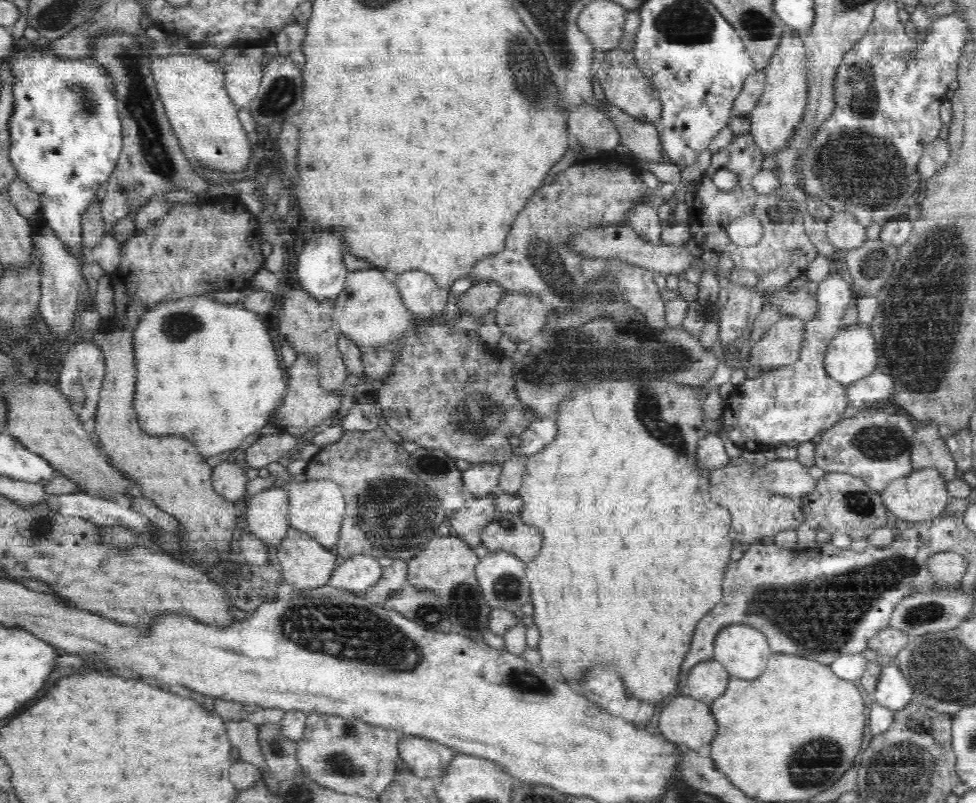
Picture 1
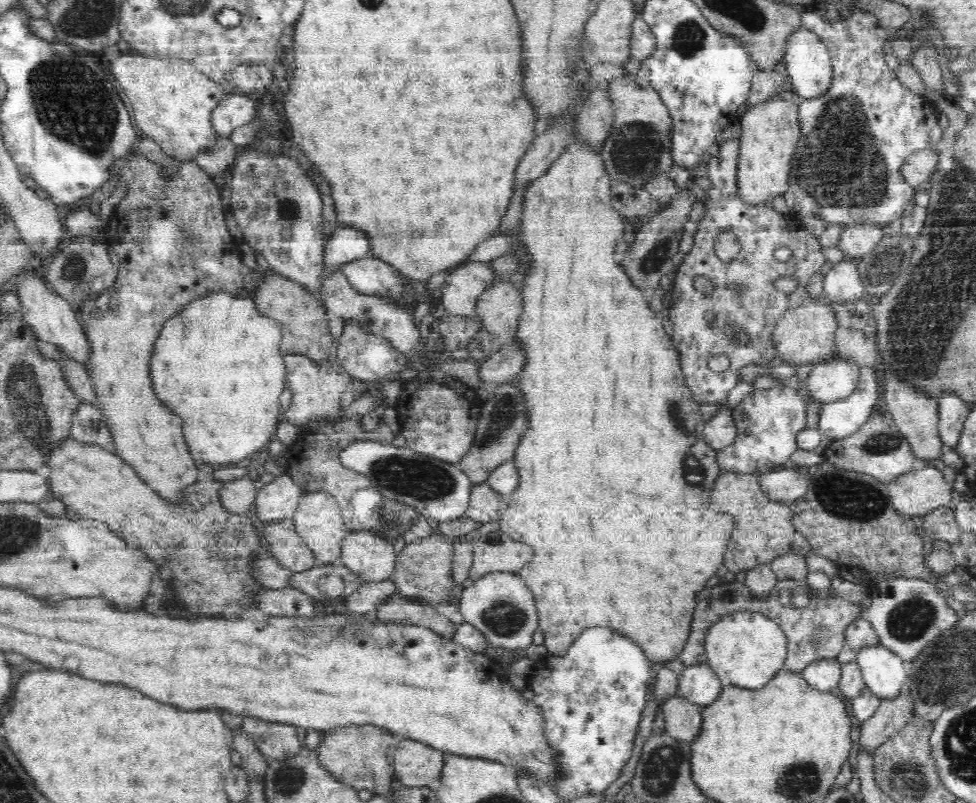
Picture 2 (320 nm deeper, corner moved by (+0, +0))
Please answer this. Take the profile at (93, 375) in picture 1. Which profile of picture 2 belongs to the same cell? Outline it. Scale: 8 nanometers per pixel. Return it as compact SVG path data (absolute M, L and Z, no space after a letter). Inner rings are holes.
M80 402L72 414L71 432L72 437L76 437L78 441L92 441L93 444L116 453L105 414L98 406Z

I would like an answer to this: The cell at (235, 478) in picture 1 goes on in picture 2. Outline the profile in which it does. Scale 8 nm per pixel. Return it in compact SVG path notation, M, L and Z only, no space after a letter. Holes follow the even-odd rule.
M248 476L223 483L219 490L219 499L228 512L244 515L255 502L258 489Z

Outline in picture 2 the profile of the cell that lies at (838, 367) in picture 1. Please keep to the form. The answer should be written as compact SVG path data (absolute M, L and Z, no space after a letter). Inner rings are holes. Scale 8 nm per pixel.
M832 360L812 368L805 379L807 393L816 402L830 404L848 399L859 386L861 366L856 361Z

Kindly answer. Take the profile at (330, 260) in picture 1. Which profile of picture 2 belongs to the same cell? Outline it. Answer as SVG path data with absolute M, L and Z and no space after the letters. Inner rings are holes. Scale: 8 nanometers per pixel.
M354 228L336 230L325 243L325 274L342 270L342 266L369 257L370 242Z

